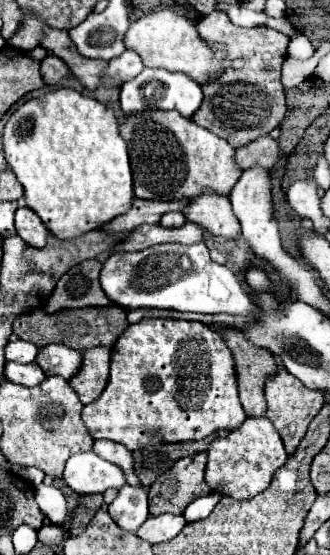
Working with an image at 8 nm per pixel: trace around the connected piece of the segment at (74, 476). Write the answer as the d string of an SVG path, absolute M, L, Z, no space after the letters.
M94 450L70 456L64 468L64 480L76 494L98 494L126 484L122 470L102 460Z

